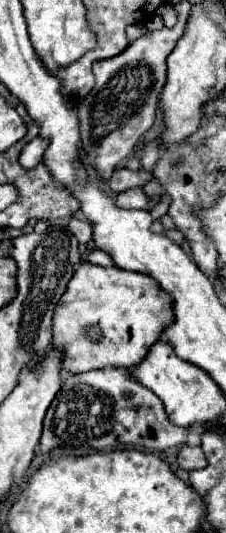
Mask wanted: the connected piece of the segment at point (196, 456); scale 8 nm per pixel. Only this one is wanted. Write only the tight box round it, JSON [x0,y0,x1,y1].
[177,446,207,470]

